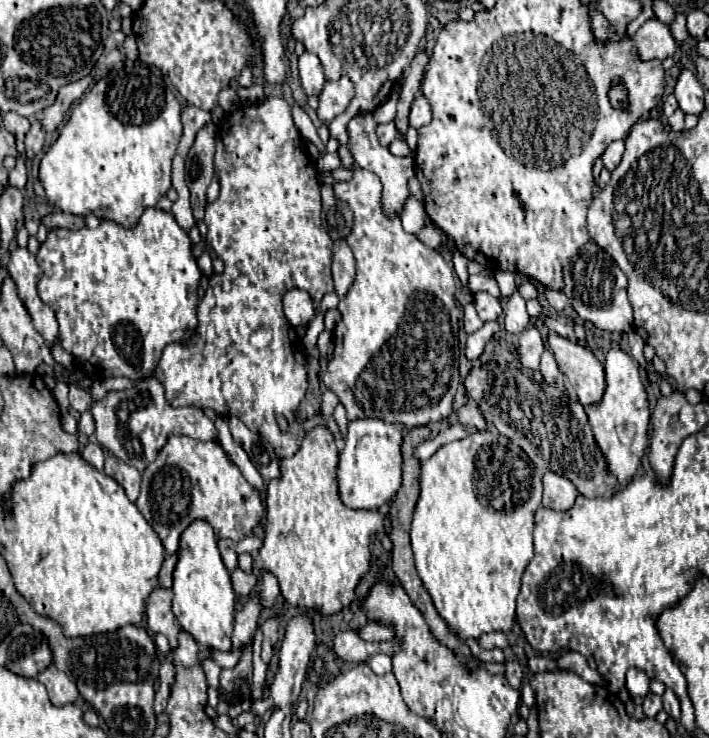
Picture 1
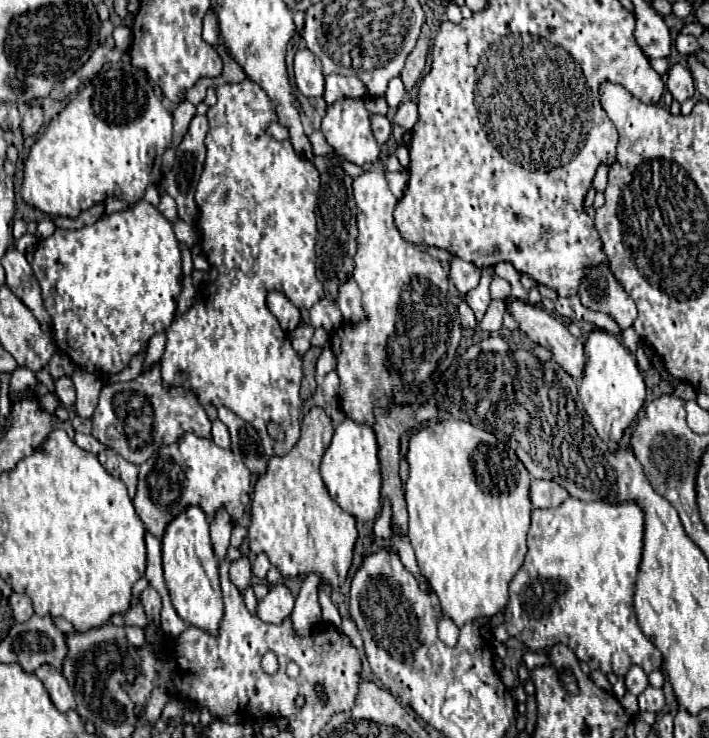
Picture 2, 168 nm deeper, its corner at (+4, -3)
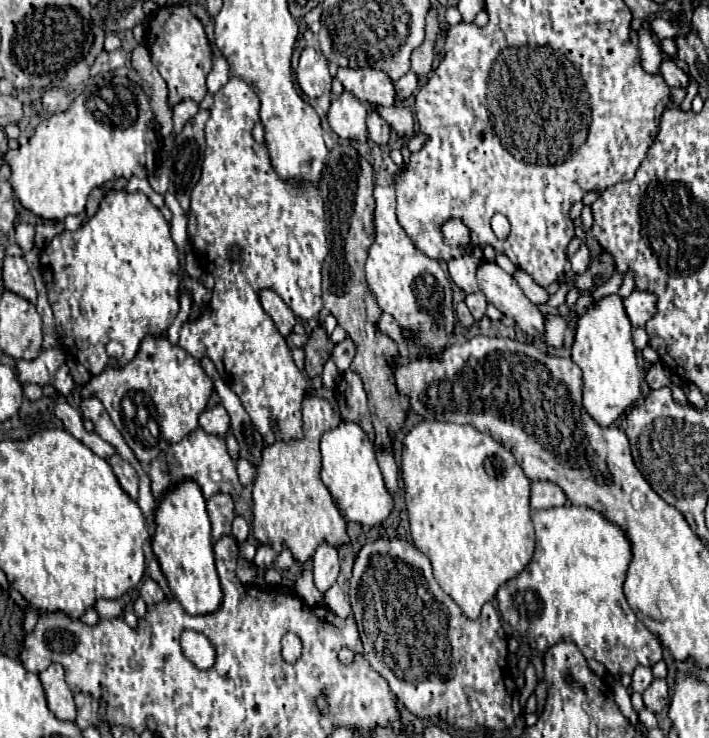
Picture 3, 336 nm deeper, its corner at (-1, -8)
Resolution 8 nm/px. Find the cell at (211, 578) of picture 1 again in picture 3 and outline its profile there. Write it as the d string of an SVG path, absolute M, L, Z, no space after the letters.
M179 484L175 492L163 496L163 500L157 504L155 534L151 546L171 592L187 614L205 616L219 610L223 590L215 568L211 522L207 516L205 498L199 488L195 488L195 484Z

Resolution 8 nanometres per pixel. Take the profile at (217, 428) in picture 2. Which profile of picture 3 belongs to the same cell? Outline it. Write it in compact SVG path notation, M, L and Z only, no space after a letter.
M221 404L203 412L203 416L199 416L199 424L207 434L213 434L213 436L227 438L229 434L229 416Z

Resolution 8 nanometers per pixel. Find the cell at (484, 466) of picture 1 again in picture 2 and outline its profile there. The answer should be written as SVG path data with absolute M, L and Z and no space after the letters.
M438 421L410 435L408 481L404 487L408 503L408 537L416 551L422 575L438 593L444 613L462 627L478 617L494 617L508 603L508 583L526 557L526 533L530 527L530 475L516 453L492 433L468 421Z

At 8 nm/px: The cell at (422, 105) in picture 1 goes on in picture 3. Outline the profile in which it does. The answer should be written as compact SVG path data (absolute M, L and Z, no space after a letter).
M401 104L389 106L389 108L381 108L379 106L379 116L401 136L401 138L411 138L415 134L413 130L413 112Z

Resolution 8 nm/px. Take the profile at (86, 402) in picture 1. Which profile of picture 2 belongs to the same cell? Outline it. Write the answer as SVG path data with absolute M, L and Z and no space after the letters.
M60 377L60 379L56 379L56 395L58 395L58 399L60 399L60 403L62 405L72 405L74 403L74 383L72 383L72 379L70 377Z

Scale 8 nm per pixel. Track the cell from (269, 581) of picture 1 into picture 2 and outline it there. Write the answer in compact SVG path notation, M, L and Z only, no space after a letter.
M258 555L258 557L254 559L254 563L252 563L252 573L254 573L258 579L264 579L266 573L268 573L268 569L270 569L270 561L266 559L266 555Z

